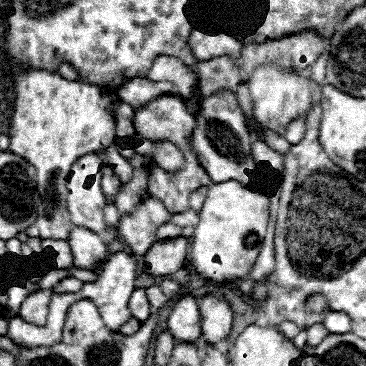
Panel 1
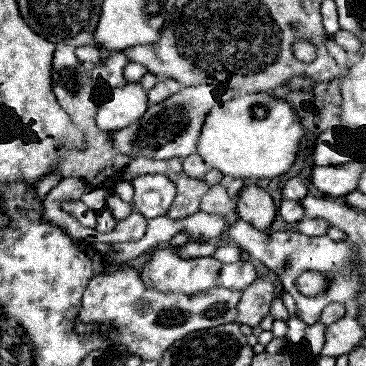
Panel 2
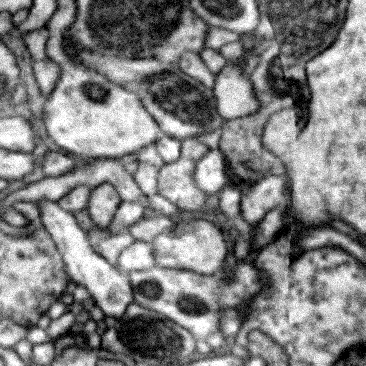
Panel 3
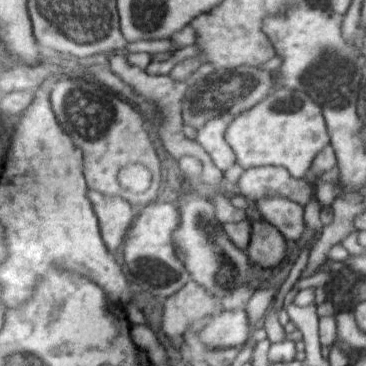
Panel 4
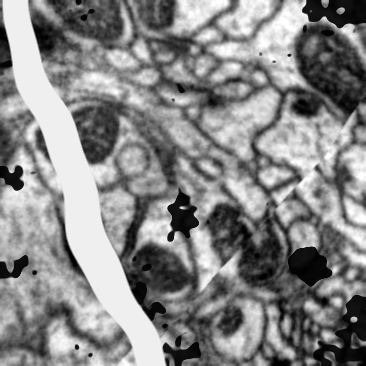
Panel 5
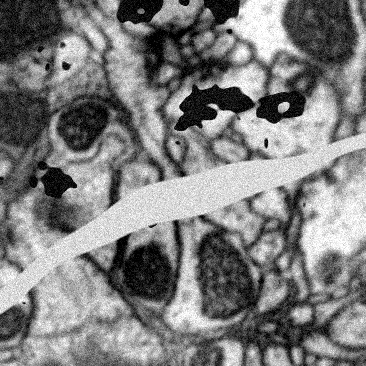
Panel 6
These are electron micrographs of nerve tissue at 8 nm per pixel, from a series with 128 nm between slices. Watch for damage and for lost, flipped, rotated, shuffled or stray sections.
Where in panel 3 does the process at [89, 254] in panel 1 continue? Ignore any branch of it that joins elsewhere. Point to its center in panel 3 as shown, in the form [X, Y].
[138, 256]

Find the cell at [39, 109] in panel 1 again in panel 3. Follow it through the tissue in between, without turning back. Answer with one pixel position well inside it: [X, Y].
[194, 301]

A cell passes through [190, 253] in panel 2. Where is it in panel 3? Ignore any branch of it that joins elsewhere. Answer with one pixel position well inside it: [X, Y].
[145, 230]

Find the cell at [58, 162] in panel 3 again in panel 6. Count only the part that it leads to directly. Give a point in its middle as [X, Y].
[347, 128]

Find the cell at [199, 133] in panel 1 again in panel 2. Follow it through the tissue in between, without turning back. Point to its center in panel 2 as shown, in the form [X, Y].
[171, 128]

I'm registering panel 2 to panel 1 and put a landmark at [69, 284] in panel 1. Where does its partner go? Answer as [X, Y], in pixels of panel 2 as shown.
[285, 296]

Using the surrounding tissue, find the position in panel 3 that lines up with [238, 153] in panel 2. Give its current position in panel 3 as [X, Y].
[125, 138]

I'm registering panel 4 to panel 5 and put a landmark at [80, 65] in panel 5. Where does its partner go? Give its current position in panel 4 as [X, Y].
[74, 60]

